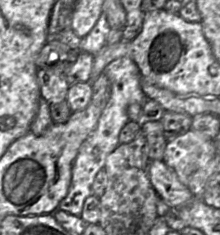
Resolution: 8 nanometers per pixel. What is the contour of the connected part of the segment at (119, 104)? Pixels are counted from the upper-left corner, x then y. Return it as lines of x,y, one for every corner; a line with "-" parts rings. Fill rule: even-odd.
125,56
113,60
104,68
103,74
108,78
110,83
108,100
98,119
97,125
79,149
72,166
68,193
58,207
58,210
79,217
82,213
85,200
92,194
91,187
97,173
104,168
107,157
119,145
119,133
129,121
127,114
128,107
135,103
142,105
148,100
141,88
141,73
131,58

